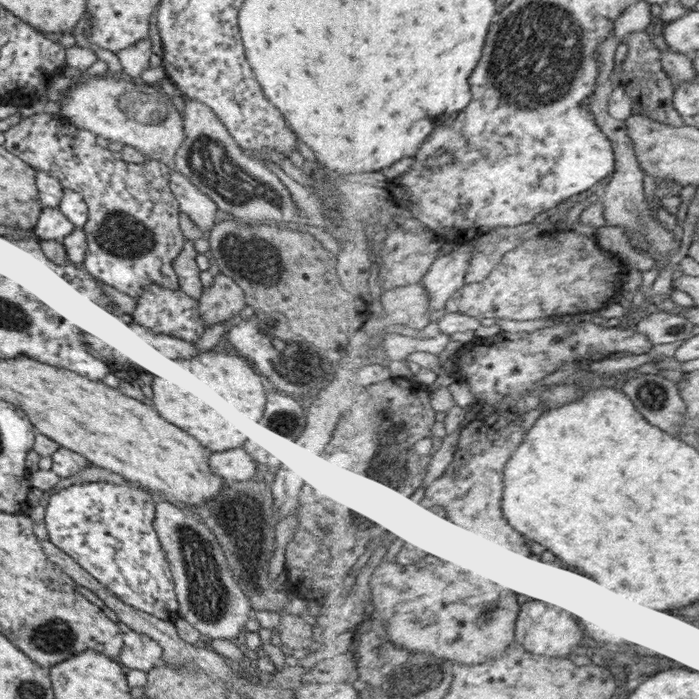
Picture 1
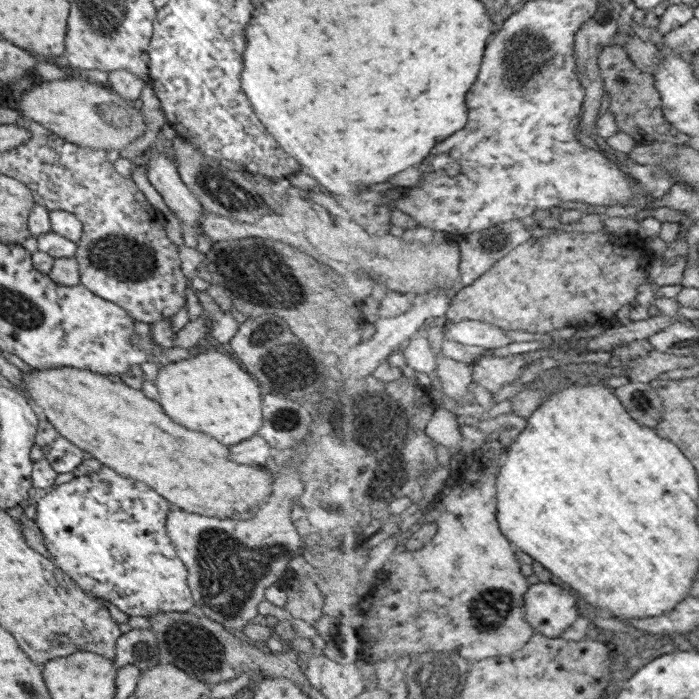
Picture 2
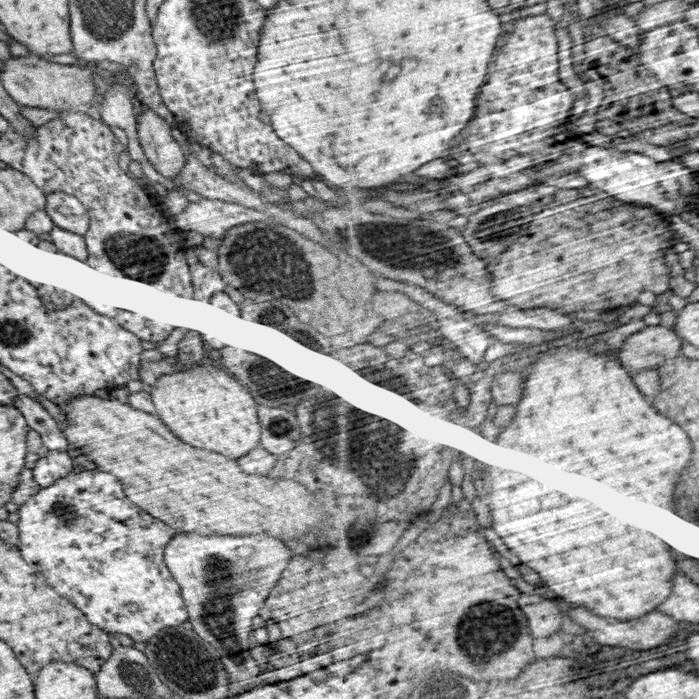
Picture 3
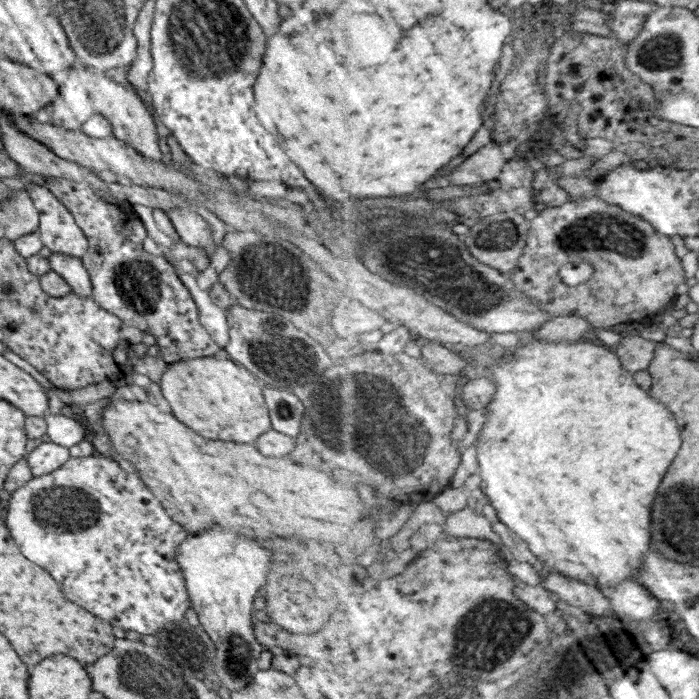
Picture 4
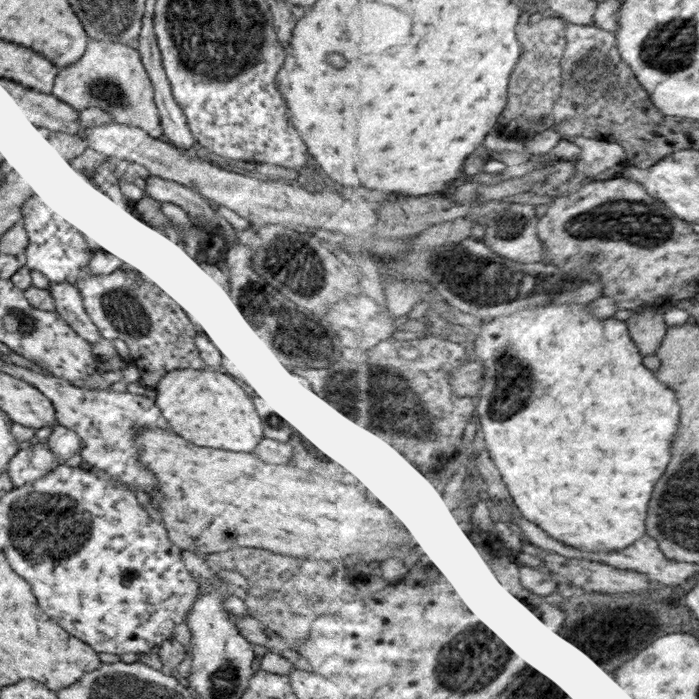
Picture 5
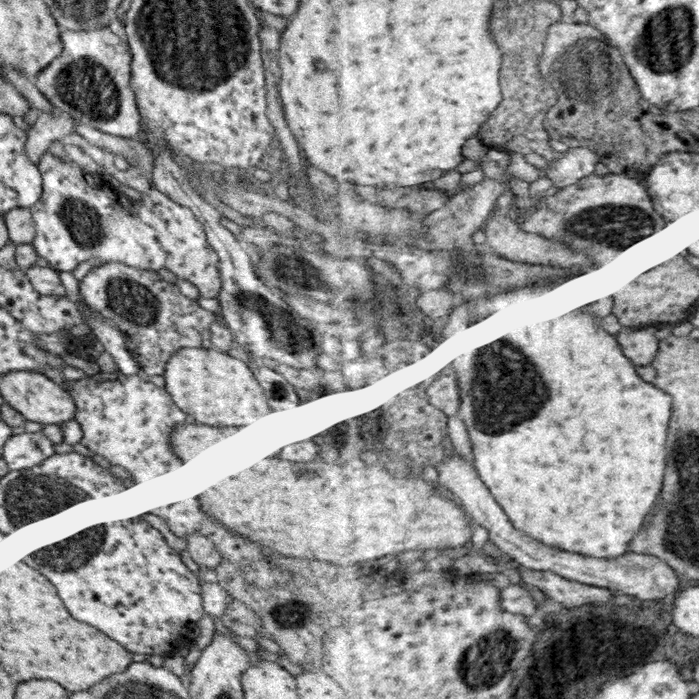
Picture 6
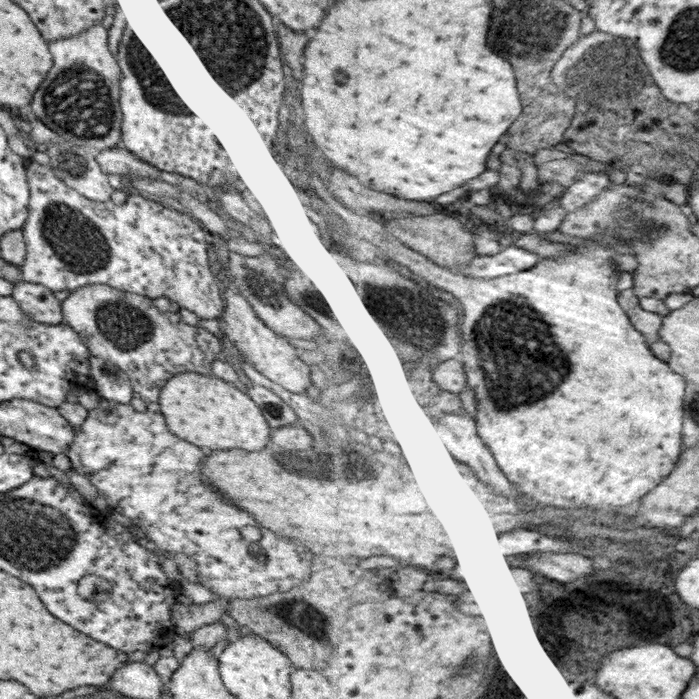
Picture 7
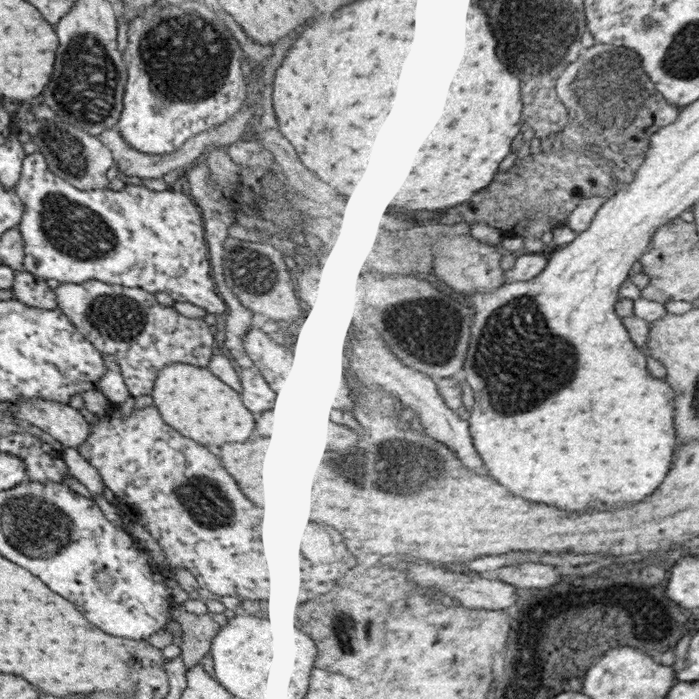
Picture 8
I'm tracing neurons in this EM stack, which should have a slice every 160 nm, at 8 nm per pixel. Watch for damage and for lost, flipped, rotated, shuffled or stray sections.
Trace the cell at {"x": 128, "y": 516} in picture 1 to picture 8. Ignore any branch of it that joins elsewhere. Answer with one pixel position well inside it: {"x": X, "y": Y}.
{"x": 66, "y": 539}

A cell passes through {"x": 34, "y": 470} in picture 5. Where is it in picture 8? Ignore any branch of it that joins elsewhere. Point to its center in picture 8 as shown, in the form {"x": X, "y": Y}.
{"x": 6, "y": 471}

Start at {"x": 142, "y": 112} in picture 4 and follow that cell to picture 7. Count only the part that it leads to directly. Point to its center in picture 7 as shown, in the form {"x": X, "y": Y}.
{"x": 84, "y": 110}

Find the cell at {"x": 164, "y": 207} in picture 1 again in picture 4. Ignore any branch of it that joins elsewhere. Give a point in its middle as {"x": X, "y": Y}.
{"x": 142, "y": 289}

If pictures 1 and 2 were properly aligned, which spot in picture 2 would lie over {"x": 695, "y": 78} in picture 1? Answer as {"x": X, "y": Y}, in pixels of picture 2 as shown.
{"x": 687, "y": 93}

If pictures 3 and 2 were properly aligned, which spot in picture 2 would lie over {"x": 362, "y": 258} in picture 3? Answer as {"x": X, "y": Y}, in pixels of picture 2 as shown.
{"x": 357, "y": 269}

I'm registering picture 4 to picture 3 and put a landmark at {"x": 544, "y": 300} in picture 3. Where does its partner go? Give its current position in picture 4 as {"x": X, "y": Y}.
{"x": 538, "y": 315}

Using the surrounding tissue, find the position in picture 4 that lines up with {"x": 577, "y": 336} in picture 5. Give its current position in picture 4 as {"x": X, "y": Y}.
{"x": 567, "y": 347}

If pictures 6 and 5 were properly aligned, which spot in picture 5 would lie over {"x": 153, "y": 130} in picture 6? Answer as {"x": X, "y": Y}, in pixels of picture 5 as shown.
{"x": 173, "y": 128}

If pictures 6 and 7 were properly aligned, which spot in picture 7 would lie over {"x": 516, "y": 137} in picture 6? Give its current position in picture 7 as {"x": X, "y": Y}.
{"x": 534, "y": 146}

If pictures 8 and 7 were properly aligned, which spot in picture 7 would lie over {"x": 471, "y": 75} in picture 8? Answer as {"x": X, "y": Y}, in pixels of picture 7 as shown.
{"x": 458, "y": 65}

